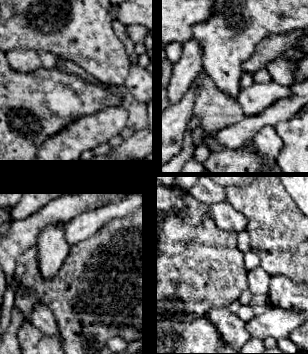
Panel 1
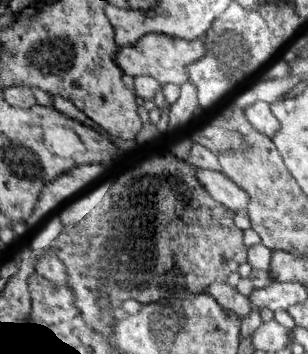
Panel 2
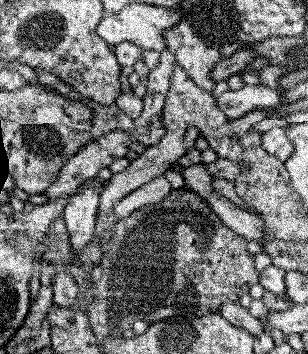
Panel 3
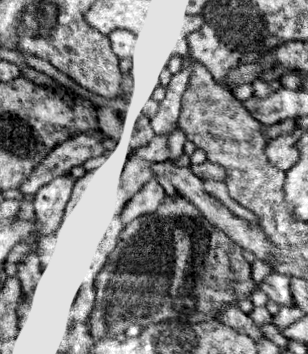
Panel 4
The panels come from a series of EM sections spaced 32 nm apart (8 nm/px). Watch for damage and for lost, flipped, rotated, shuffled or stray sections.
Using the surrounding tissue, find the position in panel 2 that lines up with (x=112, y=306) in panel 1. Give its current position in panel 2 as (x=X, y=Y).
(x=127, y=267)

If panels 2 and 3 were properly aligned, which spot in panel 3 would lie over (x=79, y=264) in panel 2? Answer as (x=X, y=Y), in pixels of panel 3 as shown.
(x=92, y=289)

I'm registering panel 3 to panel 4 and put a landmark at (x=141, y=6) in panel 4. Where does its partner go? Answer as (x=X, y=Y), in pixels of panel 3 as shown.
(x=146, y=16)

